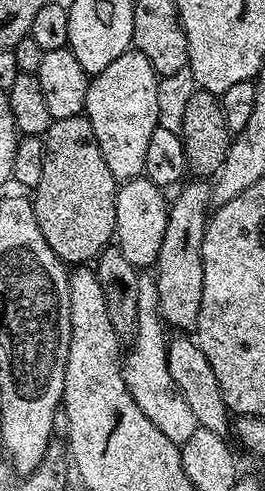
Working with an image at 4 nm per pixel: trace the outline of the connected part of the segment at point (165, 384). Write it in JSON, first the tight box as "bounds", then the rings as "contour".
{"bounds":[123,274,198,446],"contour":[[[141,274],[138,275],[137,281],[139,282],[137,334],[133,337],[123,356],[127,390],[131,394],[131,398],[135,398],[139,410],[143,410],[143,414],[147,414],[147,418],[151,418],[151,422],[155,422],[155,426],[159,426],[159,430],[163,430],[163,434],[167,434],[167,438],[171,438],[171,442],[180,446],[185,444],[187,438],[191,438],[191,434],[195,434],[195,430],[198,428],[195,414],[191,414],[187,402],[183,402],[183,394],[179,394],[179,390],[171,378],[167,336],[161,333],[163,321],[157,310],[156,279],[149,274]]]}

